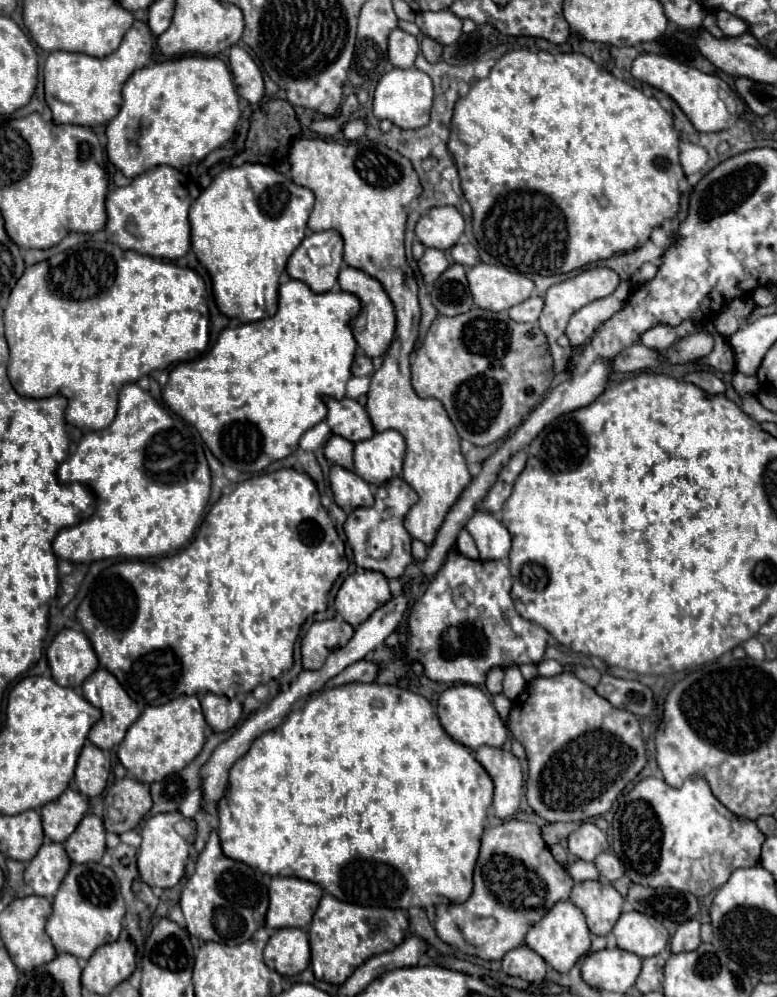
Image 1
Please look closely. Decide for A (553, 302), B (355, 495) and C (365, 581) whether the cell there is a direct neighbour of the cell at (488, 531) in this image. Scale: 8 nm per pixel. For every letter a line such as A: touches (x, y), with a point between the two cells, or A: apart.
A: apart
B: apart
C: apart

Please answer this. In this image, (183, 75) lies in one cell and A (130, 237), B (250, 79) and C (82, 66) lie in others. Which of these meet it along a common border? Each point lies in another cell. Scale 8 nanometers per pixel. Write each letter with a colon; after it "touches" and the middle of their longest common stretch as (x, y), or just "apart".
A: touches (157, 166)
B: touches (234, 83)
C: touches (122, 89)

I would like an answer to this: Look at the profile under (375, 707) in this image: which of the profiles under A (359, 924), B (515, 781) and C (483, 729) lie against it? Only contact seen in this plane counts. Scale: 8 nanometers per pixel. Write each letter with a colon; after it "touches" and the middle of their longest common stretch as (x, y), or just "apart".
A: touches (363, 905)
B: touches (488, 776)
C: touches (446, 731)

